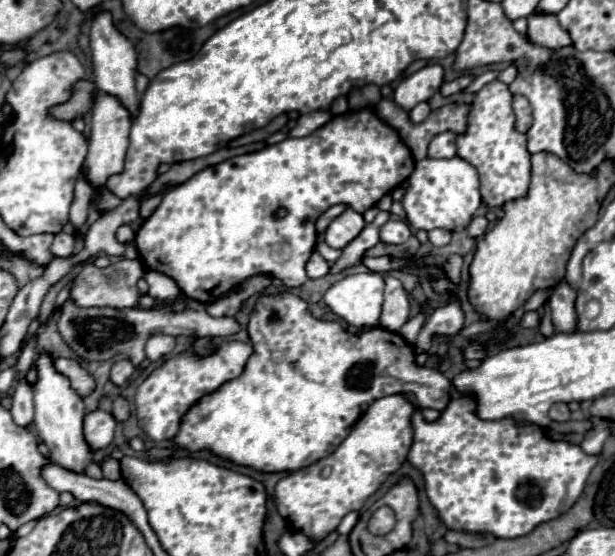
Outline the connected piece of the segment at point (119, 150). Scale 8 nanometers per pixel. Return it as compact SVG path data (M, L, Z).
M105 93L95 95L95 105L91 111L91 139L89 139L89 155L83 161L83 175L93 189L91 201L97 205L101 193L107 189L107 179L119 175L125 167L125 153L129 147L129 129L131 117L115 97L107 97Z

